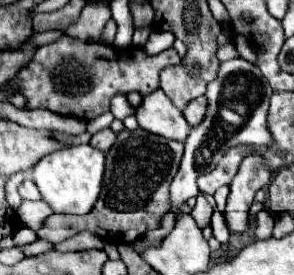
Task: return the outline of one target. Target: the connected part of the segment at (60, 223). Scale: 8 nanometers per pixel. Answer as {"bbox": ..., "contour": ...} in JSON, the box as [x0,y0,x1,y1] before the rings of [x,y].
{"bbox":[37,129,183,243],"contour":[[[123,129],[107,153],[105,179],[101,195],[87,215],[51,215],[37,231],[39,239],[51,243],[65,241],[79,231],[91,231],[109,243],[133,243],[151,229],[161,227],[161,219],[169,213],[169,185],[179,169],[183,143],[147,135],[143,129]]]}

